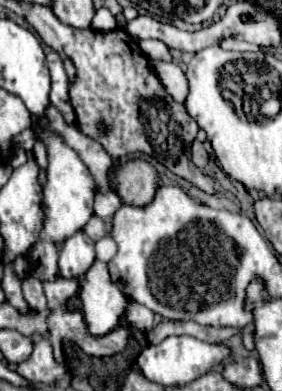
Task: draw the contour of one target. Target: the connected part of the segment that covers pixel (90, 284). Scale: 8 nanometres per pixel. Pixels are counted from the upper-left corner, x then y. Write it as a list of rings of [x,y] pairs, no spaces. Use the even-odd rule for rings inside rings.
[[[96,260],[92,268],[86,272],[86,284],[81,286],[79,296],[83,305],[83,317],[86,318],[90,334],[96,334],[96,336],[104,336],[110,330],[114,330],[128,308],[128,298],[124,298],[124,294],[120,294],[120,290],[110,282],[106,264],[100,260]]]

